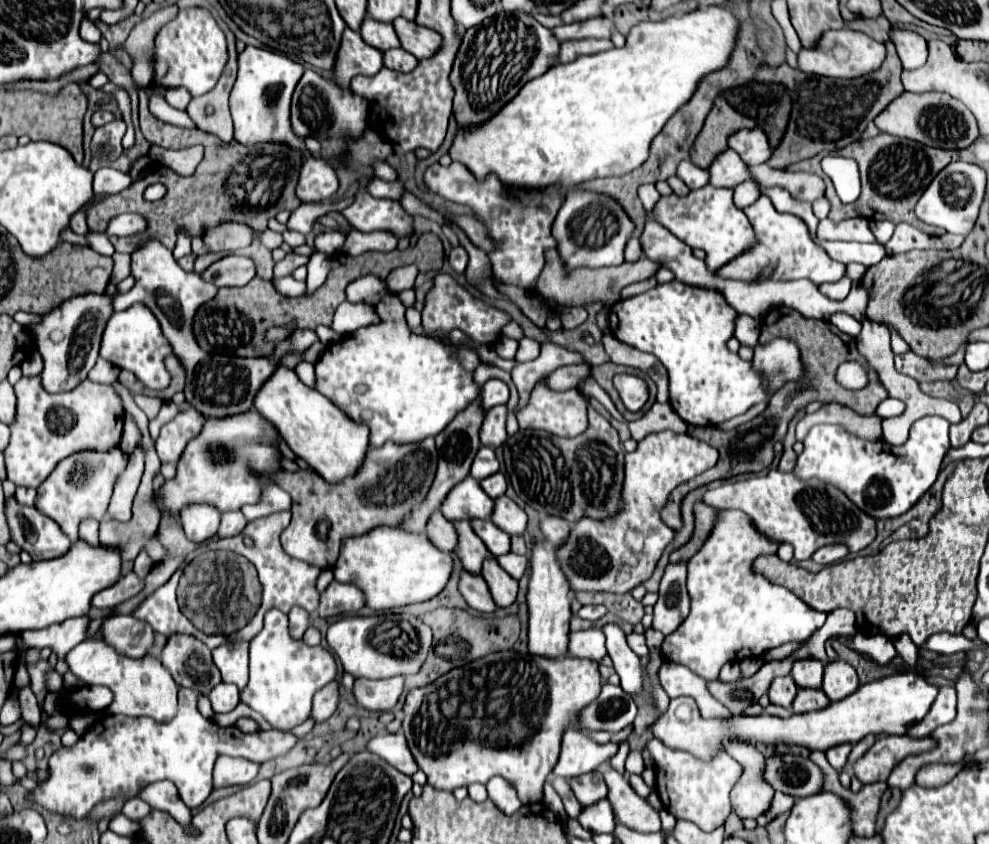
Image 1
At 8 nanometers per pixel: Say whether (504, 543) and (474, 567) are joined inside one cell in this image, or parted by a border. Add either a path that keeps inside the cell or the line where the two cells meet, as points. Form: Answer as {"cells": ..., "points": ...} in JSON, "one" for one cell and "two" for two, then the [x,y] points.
{"cells":"two","points":[[470,521],[470,524],[472,525],[472,530],[474,530],[474,532],[482,539],[482,542],[484,542],[486,548],[489,550],[491,557]]}

